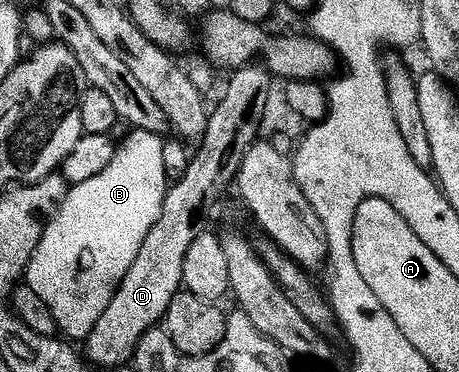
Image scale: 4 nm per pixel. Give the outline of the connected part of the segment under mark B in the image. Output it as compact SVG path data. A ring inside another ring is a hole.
M139 128L127 132L125 141L122 144L120 141L111 162L103 166L99 174L72 185L66 191L57 211L49 217L39 242L33 245L27 265L26 284L31 290L35 290L35 294L39 294L39 298L43 298L58 329L74 341L83 339L89 331L92 333L96 329L103 310L107 310L107 302L111 302L119 282L123 282L127 266L135 262L135 254L139 254L139 246L143 246L143 238L147 238L147 230L151 230L151 226L159 218L165 201L167 179L165 180L165 144L161 141L162 137L151 130Z

